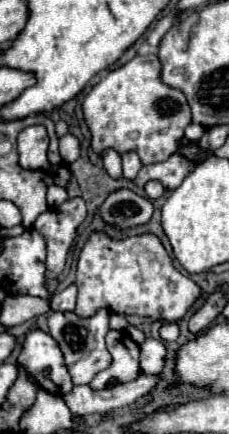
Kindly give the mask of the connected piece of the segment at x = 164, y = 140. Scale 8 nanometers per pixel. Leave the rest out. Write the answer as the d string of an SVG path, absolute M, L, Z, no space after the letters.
M137 55L123 67L117 67L101 79L91 93L83 99L83 113L85 121L91 131L91 147L95 153L101 153L105 147L113 147L119 153L137 151L143 165L153 165L169 159L179 145L179 139L183 137L185 127L191 123L191 109L187 105L187 99L181 91L161 83L161 61L157 55Z

